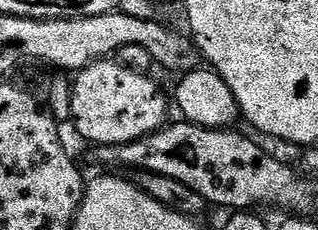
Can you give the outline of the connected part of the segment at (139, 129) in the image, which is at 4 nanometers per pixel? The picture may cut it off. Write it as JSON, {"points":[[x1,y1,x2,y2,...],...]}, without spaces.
{"points":[[107,59,97,61,87,69,81,70,78,77,72,81,69,90,70,116,72,124,78,128,78,133,84,140,90,141,91,146,96,145,127,145,136,139,148,136,167,124,166,97,158,90,158,85,153,81,153,76,145,73,136,73,131,69,123,69,117,60]]}

